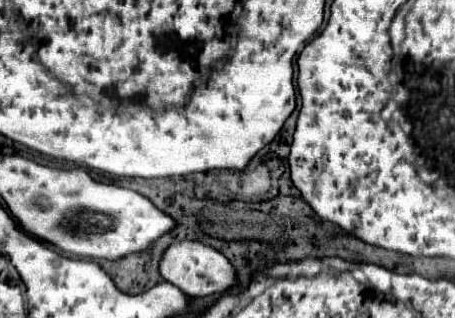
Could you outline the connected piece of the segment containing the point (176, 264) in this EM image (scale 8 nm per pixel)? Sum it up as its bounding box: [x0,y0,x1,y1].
[160,239,236,297]

